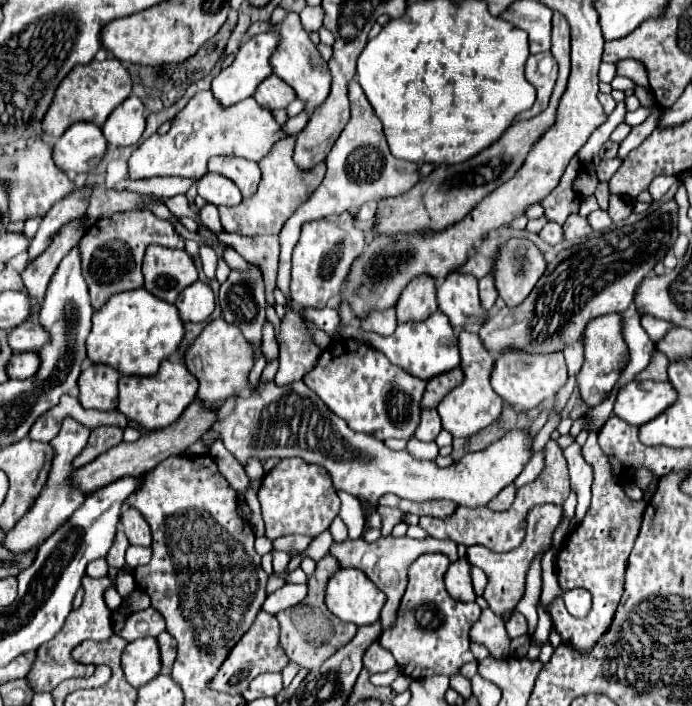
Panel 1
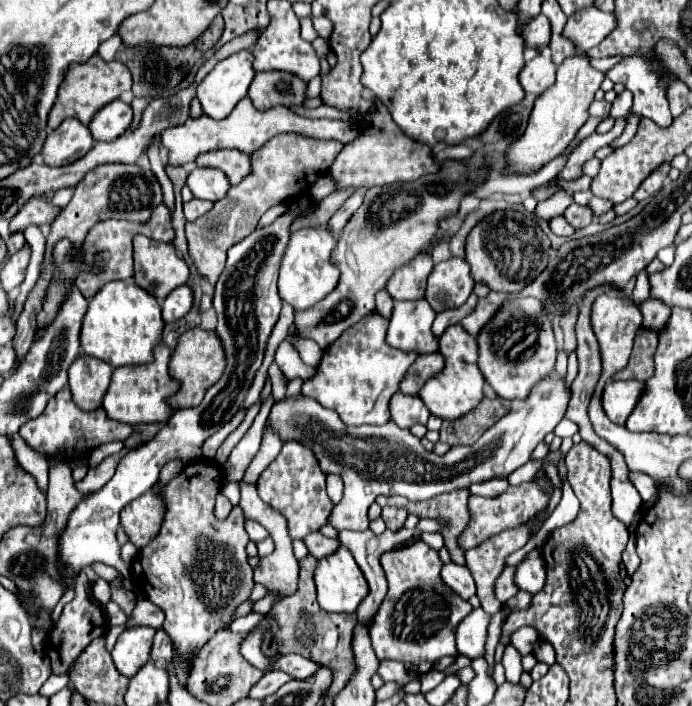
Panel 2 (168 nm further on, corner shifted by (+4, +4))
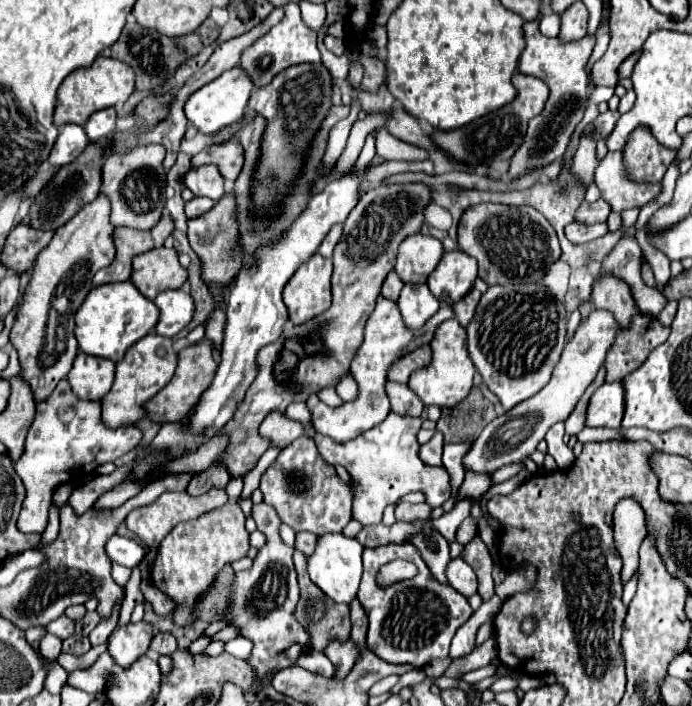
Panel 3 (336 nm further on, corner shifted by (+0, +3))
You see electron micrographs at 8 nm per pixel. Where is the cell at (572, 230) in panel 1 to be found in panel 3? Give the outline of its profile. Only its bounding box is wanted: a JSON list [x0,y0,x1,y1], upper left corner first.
[577,199,611,225]

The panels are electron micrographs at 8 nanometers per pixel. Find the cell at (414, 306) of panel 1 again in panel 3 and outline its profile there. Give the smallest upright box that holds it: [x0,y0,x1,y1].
[395,231,441,283]

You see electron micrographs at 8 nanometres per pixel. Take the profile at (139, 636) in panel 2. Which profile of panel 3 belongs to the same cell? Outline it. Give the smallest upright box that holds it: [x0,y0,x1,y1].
[107,621,153,667]

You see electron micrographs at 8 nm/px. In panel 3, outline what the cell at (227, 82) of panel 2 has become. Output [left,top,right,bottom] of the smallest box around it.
[183,67,253,135]

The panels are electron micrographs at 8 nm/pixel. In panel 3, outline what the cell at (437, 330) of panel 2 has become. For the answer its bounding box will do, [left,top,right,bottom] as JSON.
[307,295,453,441]

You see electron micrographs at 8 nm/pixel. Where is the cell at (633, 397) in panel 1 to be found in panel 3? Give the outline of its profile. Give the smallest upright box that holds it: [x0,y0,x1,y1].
[587,383,625,429]

